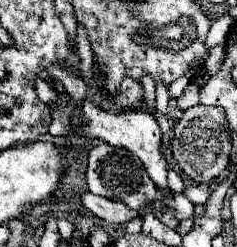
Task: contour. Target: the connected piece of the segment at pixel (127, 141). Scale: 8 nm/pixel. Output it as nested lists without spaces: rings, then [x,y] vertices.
[[[83,101],[83,113],[89,119],[89,123],[85,127],[81,127],[81,133],[87,135],[89,139],[103,139],[105,143],[113,145],[113,147],[123,147],[129,153],[137,155],[143,161],[143,167],[147,169],[147,173],[151,175],[151,181],[155,183],[155,189],[161,193],[169,193],[169,185],[167,185],[167,161],[161,153],[161,127],[157,125],[157,121],[153,119],[153,115],[149,115],[147,111],[125,111],[125,113],[109,113],[99,109],[95,103],[91,101]]]

